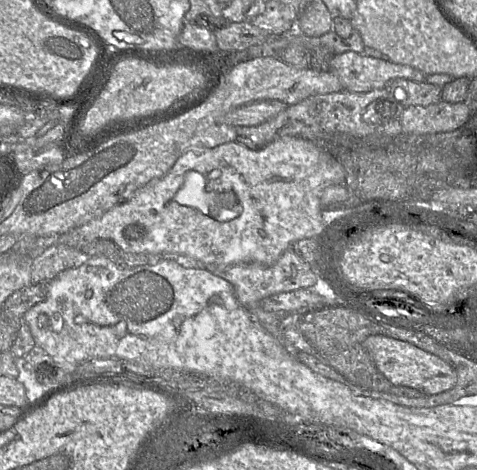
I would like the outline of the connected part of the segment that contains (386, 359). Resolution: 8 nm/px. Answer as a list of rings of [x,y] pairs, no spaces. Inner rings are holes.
[[[370,335],[364,340],[363,347],[377,369],[394,385],[407,386],[427,394],[438,394],[452,389],[457,382],[457,372],[451,365],[409,342],[383,335]]]

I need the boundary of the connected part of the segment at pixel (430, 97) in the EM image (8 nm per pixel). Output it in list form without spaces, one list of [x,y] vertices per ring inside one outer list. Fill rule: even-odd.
[[[397,78],[388,82],[385,87],[397,103],[403,107],[428,106],[441,101],[442,87],[438,85],[403,78]]]

